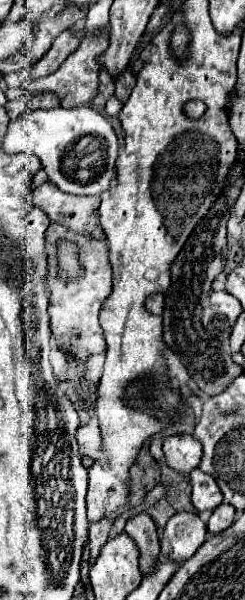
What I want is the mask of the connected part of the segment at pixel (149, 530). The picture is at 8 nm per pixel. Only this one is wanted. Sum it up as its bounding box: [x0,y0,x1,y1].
[125,513,161,575]

